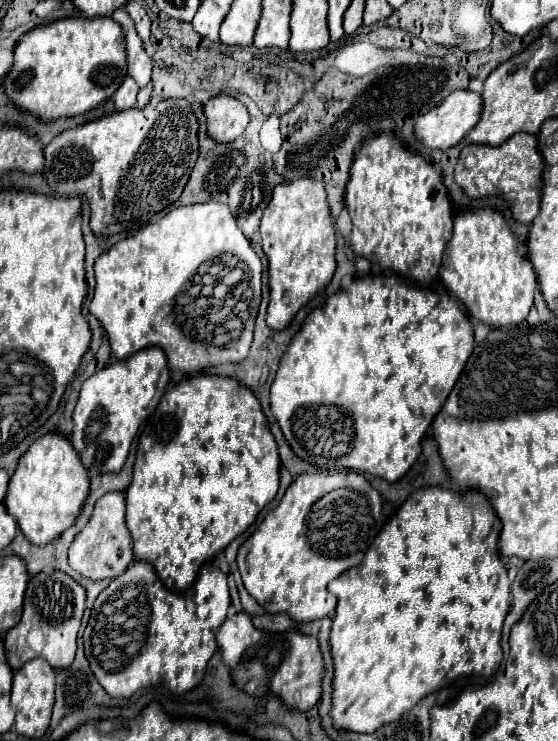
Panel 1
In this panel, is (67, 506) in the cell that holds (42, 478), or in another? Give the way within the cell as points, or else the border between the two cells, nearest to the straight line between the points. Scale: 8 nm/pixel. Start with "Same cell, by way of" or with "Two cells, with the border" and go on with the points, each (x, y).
Same cell, by way of (51, 494)

